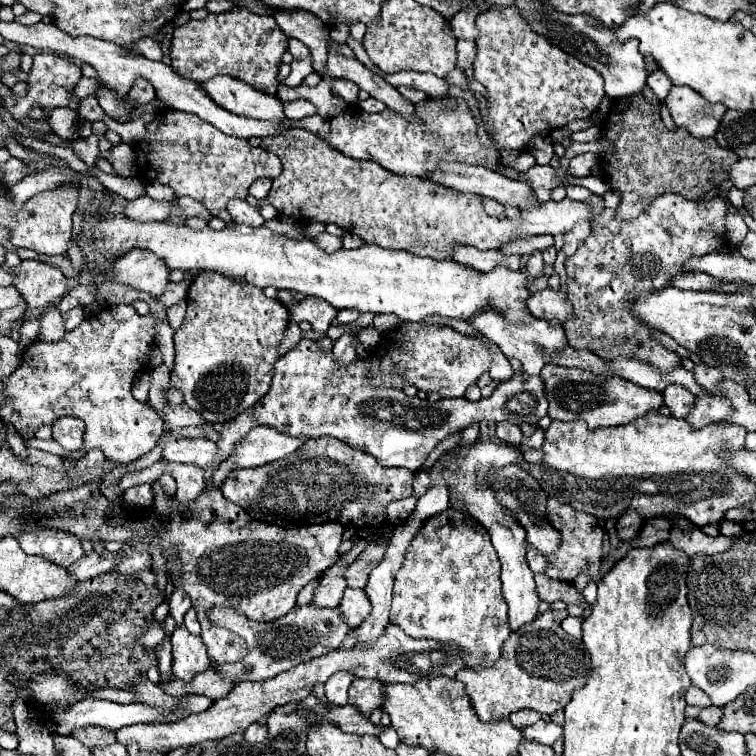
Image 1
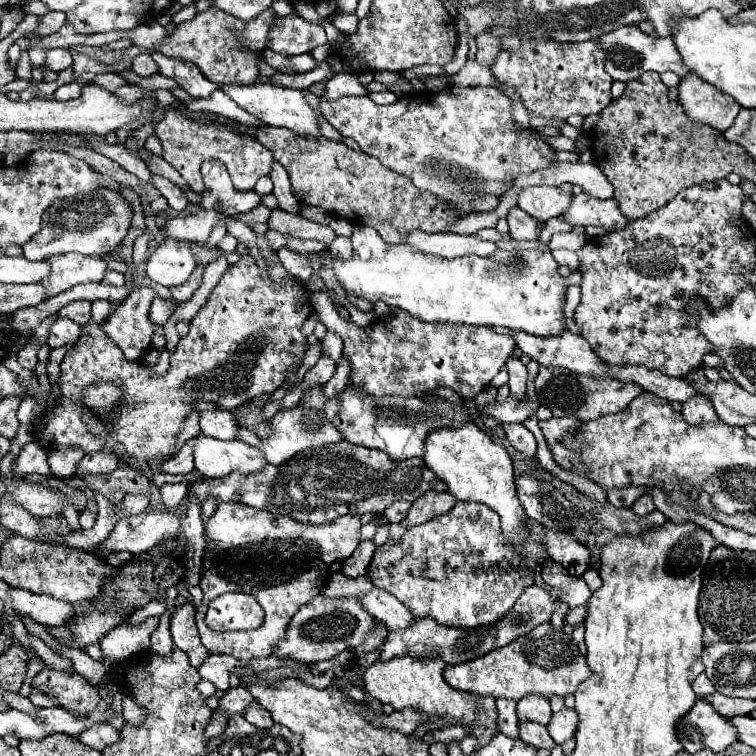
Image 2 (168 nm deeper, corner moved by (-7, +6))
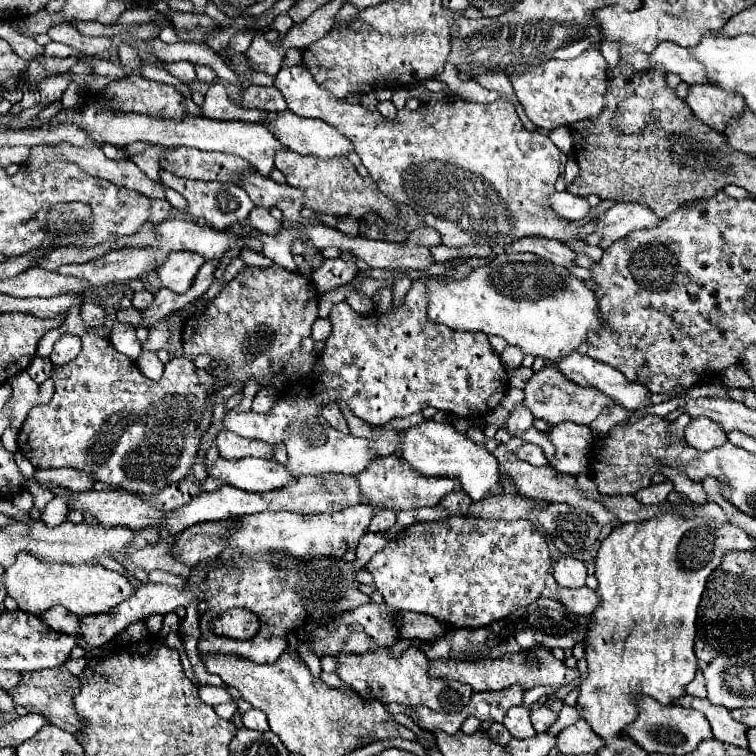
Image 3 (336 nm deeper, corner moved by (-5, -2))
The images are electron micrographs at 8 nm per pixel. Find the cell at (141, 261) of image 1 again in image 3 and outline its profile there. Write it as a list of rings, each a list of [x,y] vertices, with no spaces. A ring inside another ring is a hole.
[[[173,252],[167,262],[157,270],[159,284],[173,292],[187,292],[195,280],[195,274],[205,264],[205,258],[197,252]]]

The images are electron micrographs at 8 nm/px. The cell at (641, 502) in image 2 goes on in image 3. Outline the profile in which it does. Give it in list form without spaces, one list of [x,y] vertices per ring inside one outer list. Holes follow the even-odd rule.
[[[665,480],[661,484],[651,484],[647,488],[641,488],[635,498],[641,502],[641,504],[663,504],[667,500],[667,496],[673,492],[673,482],[671,480]]]

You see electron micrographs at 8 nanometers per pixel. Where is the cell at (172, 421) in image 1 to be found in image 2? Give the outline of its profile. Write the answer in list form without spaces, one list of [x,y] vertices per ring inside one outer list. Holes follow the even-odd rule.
[[[203,410],[199,416],[201,432],[205,436],[213,436],[219,440],[235,440],[237,438],[237,424],[227,410]]]

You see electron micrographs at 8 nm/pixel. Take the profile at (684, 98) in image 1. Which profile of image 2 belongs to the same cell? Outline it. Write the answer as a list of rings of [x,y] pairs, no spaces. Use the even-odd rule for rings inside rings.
[[[687,74],[681,80],[679,102],[691,120],[703,122],[719,132],[725,132],[741,110],[731,96],[723,96],[723,92],[695,74]]]

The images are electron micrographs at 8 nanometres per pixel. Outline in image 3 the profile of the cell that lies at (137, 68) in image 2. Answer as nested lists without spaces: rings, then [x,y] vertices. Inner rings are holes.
[[[123,44],[119,48],[119,60],[121,60],[121,64],[125,64],[129,68],[139,68],[141,66],[141,58],[139,58],[137,50],[133,46],[129,46],[129,44]]]

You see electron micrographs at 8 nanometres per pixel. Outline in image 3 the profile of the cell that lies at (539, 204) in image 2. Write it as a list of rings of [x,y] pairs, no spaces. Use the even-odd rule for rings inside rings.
[[[555,192],[551,196],[551,208],[567,220],[585,220],[591,212],[591,206],[585,198],[573,196],[569,192]]]

